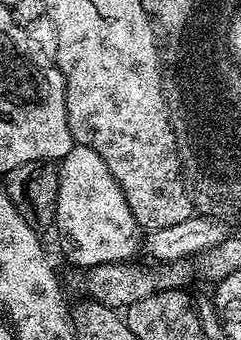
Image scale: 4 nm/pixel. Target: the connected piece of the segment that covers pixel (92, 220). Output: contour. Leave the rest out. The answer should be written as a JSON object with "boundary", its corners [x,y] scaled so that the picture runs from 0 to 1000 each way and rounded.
{"boundary":[[[299,429],[290,450],[241,482],[245,494],[245,553],[237,556],[237,626],[228,629],[224,665],[249,668],[278,688],[278,703],[315,726],[320,735],[299,744],[295,762],[320,774],[340,791],[373,791],[402,782],[407,774],[519,774],[564,759],[560,747],[585,738],[585,671],[556,632],[535,615],[535,603],[519,591],[519,568],[502,556],[502,544],[485,544],[485,532],[469,521],[469,509],[452,509],[452,485],[436,485],[436,474],[386,441],[382,432]]]}

